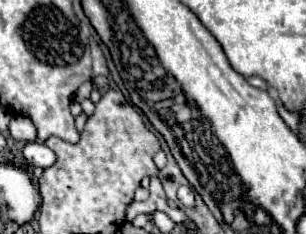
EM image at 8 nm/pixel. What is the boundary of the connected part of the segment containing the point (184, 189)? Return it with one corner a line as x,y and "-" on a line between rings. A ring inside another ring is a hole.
182,185
180,189
178,189
178,203
180,205
184,205
184,207
194,207
194,189
192,187
188,187
188,185

